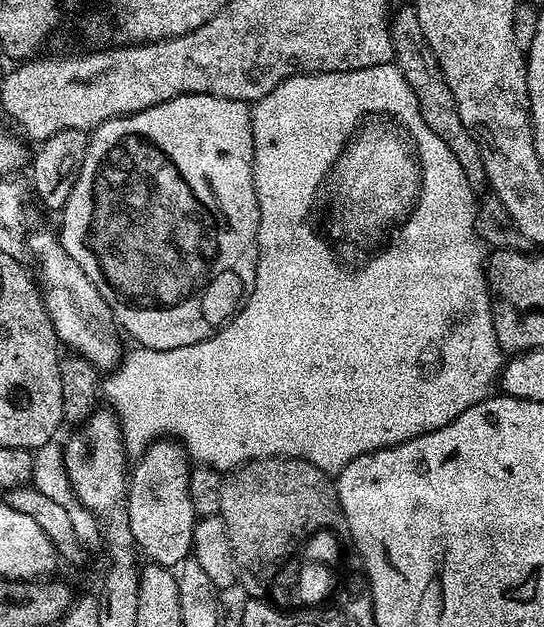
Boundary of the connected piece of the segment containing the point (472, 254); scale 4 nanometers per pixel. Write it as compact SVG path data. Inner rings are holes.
M395 63L362 67L358 71L296 73L276 84L268 95L251 106L251 110L254 135L252 178L260 212L254 291L235 317L204 341L173 349L136 347L133 353L125 352L118 368L103 378L102 397L108 400L105 401L107 408L120 420L124 452L132 459L142 456L154 441L175 439L195 464L209 465L211 469L231 471L260 457L297 457L306 463L314 463L314 467L324 473L339 475L346 463L358 459L358 455L389 449L418 435L438 431L438 427L446 427L446 423L458 419L462 411L485 401L493 392L500 370L504 368L506 354L500 348L498 335L494 335L486 249L476 230L478 197L470 183L466 183L462 163L458 163L450 147L426 127L426 119L422 119L422 111L418 111L418 99L414 91L410 91L406 75L402 75ZM319 231L329 235L336 253Z

